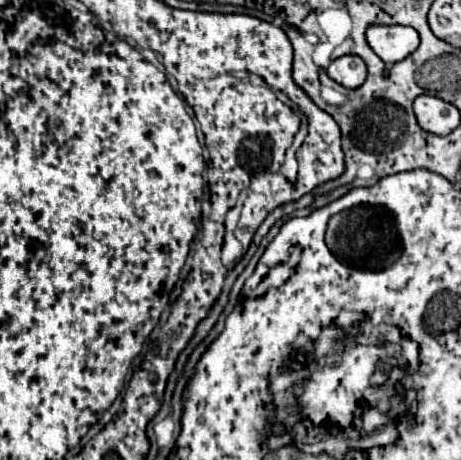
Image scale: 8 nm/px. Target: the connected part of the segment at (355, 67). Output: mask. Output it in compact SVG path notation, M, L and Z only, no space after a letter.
M342 56L328 66L328 76L344 88L358 88L366 80L366 64L360 56Z

